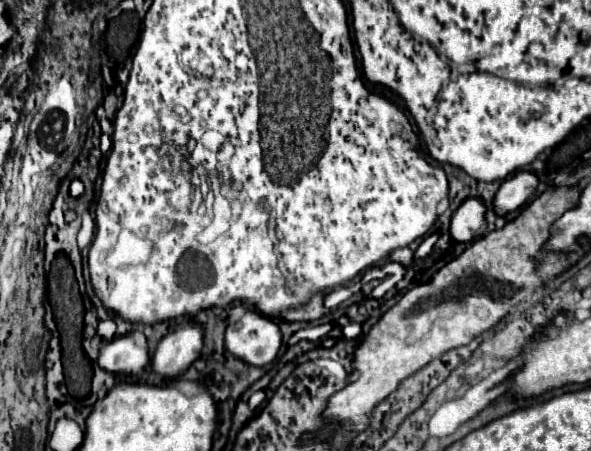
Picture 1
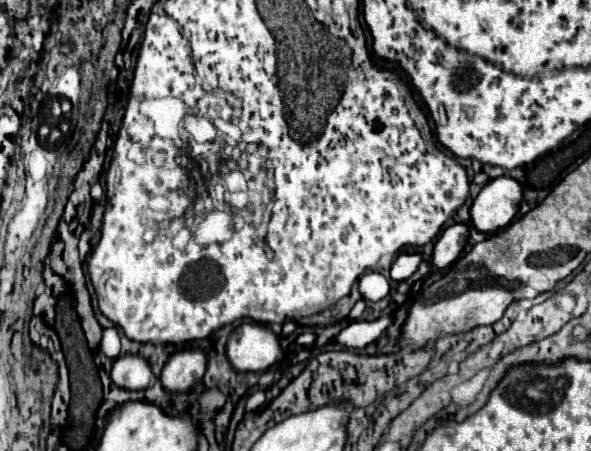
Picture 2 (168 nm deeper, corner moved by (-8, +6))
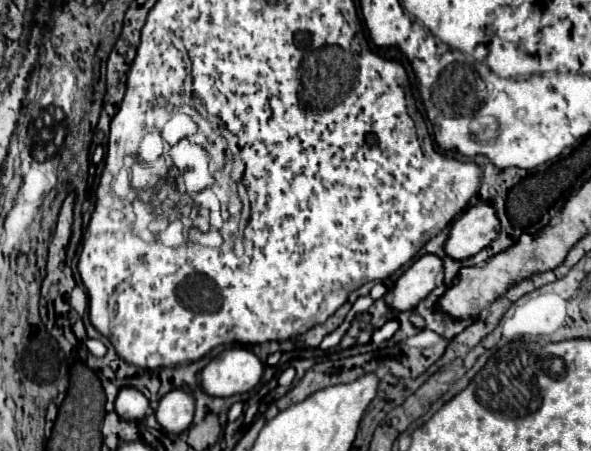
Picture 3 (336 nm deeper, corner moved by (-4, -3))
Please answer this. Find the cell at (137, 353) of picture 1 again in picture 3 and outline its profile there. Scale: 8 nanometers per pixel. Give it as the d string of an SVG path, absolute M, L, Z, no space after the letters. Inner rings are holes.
M122 389L116 397L116 403L114 403L114 409L116 413L130 421L130 423L138 423L142 419L148 417L148 411L150 411L150 405L148 405L148 399L136 391L136 389Z

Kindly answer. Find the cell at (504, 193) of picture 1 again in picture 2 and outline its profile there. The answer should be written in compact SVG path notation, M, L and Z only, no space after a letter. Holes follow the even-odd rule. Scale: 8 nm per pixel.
M500 176L488 182L476 196L470 214L472 226L480 232L494 232L510 224L524 200L524 186L510 176Z

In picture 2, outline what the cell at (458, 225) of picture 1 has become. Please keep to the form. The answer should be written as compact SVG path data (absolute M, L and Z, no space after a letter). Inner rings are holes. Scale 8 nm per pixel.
M454 222L442 232L442 236L438 238L434 246L434 254L432 254L432 264L436 270L446 268L448 264L458 260L458 256L462 254L468 242L468 234L470 234L470 226L462 222Z

